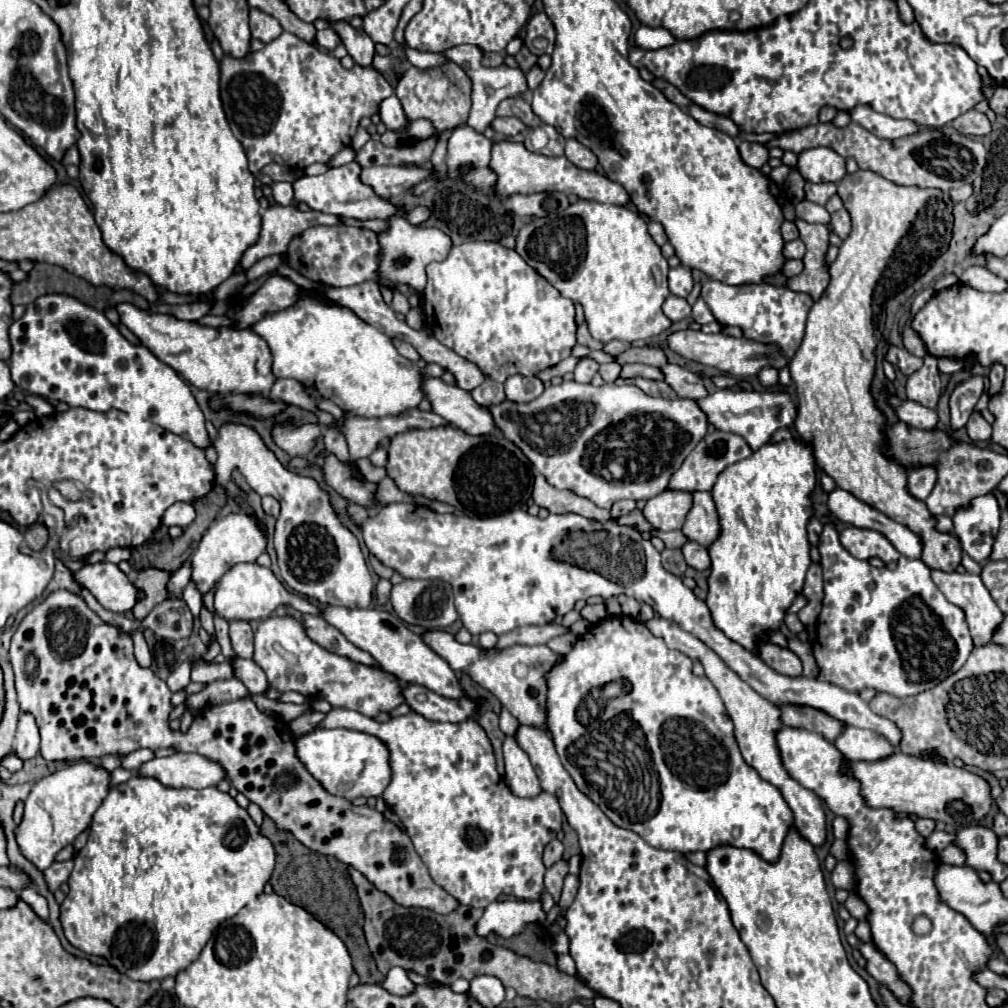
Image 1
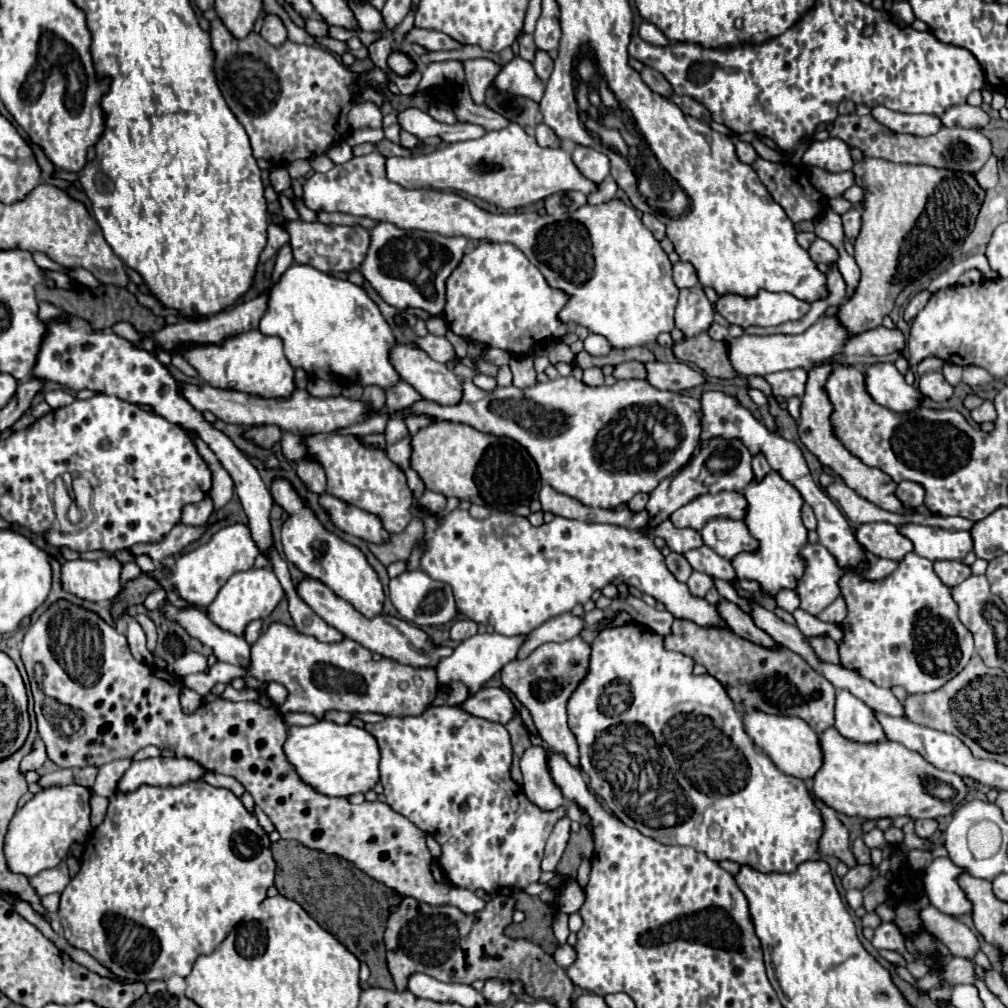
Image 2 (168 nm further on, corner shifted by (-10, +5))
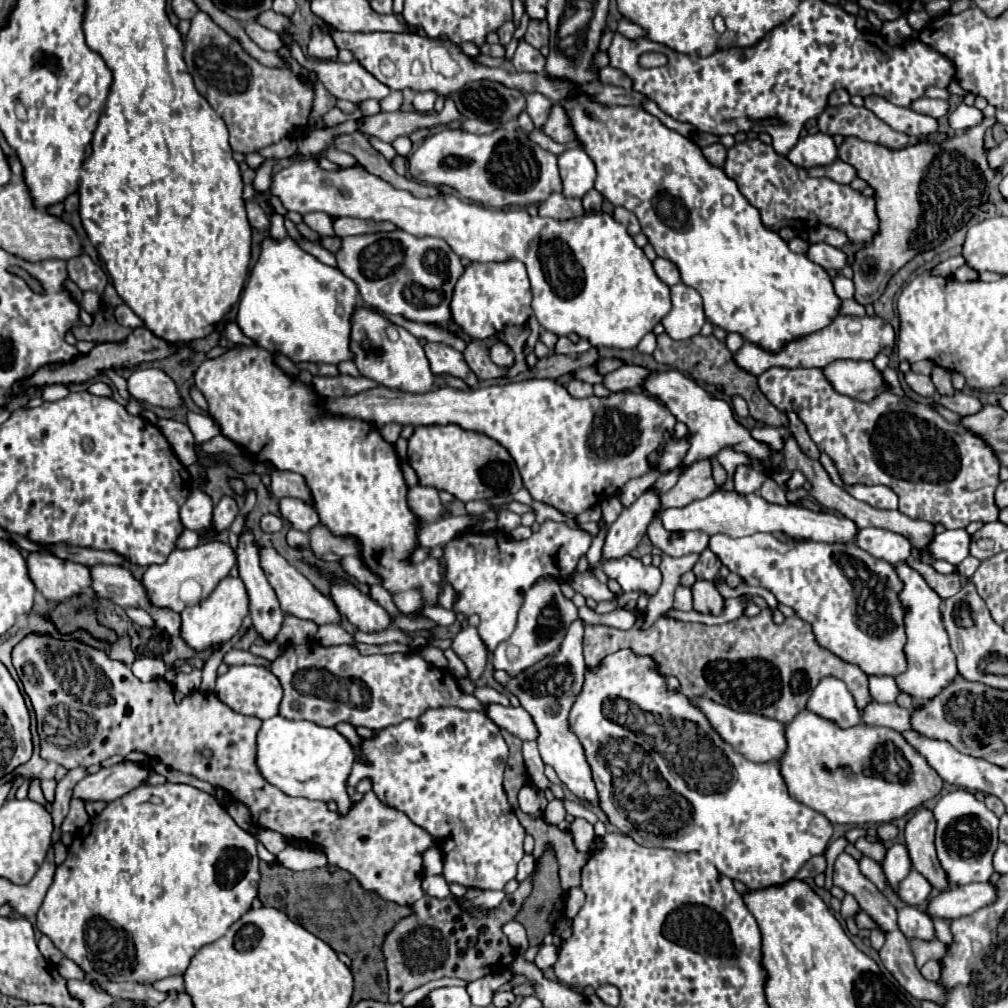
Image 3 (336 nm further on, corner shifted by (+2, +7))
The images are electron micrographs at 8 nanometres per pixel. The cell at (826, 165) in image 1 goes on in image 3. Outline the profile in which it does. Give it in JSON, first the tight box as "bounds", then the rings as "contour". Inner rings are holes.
{"bounds":[787,132,837,168],"contour":[[[817,132],[811,136],[799,138],[799,142],[787,154],[787,160],[791,160],[799,168],[827,166],[837,160],[837,146],[831,136]]]}

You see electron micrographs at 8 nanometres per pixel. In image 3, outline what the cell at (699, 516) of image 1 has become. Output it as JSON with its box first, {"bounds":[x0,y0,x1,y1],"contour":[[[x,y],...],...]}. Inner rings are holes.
{"bounds":[709,532,905,676],"contour":[[[761,532],[743,538],[713,534],[709,550],[747,584],[771,590],[779,604],[793,608],[813,626],[817,642],[845,662],[857,664],[865,674],[897,676],[905,670],[903,610],[897,600],[901,580],[889,562],[873,558],[857,544],[781,542]]]}

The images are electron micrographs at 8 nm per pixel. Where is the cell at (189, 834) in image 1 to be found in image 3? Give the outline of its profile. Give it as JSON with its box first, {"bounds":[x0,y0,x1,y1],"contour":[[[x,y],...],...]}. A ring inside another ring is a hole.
{"bounds":[37,784,259,984],"contour":[[[143,784],[129,794],[109,802],[105,810],[97,816],[93,816],[83,828],[79,828],[73,836],[73,842],[69,846],[69,854],[63,864],[57,866],[55,880],[51,888],[45,894],[45,900],[37,912],[37,926],[39,930],[53,940],[53,944],[77,966],[81,966],[87,976],[99,980],[99,982],[141,982],[151,984],[155,980],[183,974],[191,962],[191,956],[203,948],[205,944],[211,944],[219,940],[231,924],[235,924],[249,908],[251,902],[257,896],[257,882],[259,882],[259,856],[257,856],[257,840],[247,830],[239,828],[235,820],[227,814],[225,806],[219,804],[219,800],[203,792],[199,788],[193,788],[189,784]]]}

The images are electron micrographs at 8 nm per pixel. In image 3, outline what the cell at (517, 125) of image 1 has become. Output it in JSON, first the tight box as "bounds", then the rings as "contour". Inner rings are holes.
{"bounds":[363,96,463,142],"contour":[[[451,96],[445,98],[445,106],[441,112],[435,114],[421,114],[421,112],[379,112],[375,116],[367,116],[363,124],[363,134],[375,136],[383,142],[391,142],[399,136],[409,136],[419,128],[435,128],[441,124],[457,122],[463,114],[455,108],[455,100]]]}

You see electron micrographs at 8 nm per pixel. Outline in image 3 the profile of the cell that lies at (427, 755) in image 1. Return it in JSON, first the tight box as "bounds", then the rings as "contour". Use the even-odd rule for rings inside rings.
{"bounds":[347,708,527,890],"contour":[[[431,708],[423,716],[419,716],[415,720],[405,720],[403,724],[375,730],[373,738],[363,738],[361,744],[359,744],[359,762],[355,762],[355,766],[351,770],[351,776],[347,780],[347,786],[357,786],[357,782],[361,782],[363,778],[369,778],[371,784],[373,784],[373,792],[377,794],[377,798],[383,804],[403,812],[413,824],[417,824],[423,830],[427,830],[435,838],[437,846],[443,852],[443,876],[445,876],[445,880],[449,884],[457,882],[457,884],[463,884],[467,888],[503,890],[505,884],[517,876],[517,864],[525,856],[525,852],[523,852],[523,838],[527,834],[527,832],[523,832],[523,826],[519,824],[519,818],[515,816],[515,812],[511,812],[511,804],[507,800],[507,794],[503,792],[503,770],[505,770],[505,764],[507,764],[507,744],[505,744],[505,740],[501,736],[499,728],[483,712],[467,712],[467,710],[461,710],[461,708]]]}

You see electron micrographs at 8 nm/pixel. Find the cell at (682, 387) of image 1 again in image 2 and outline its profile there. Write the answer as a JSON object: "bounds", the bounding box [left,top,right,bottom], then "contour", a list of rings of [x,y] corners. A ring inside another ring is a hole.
{"bounds":[645,362,705,392],"contour":[[[647,362],[645,370],[647,370],[645,380],[657,390],[679,392],[679,390],[687,390],[693,386],[701,386],[705,382],[705,378],[699,370],[695,370],[683,362],[671,362],[671,364]]]}

